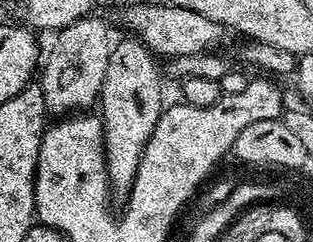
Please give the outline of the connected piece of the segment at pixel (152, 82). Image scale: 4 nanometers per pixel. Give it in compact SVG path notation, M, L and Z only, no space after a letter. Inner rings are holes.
M137 38L122 40L113 45L108 58L108 70L104 74L104 86L100 97L102 118L102 143L104 145L105 176L108 188L119 198L130 195L136 170L142 161L144 150L162 117L163 73L158 73L159 61L153 52Z

